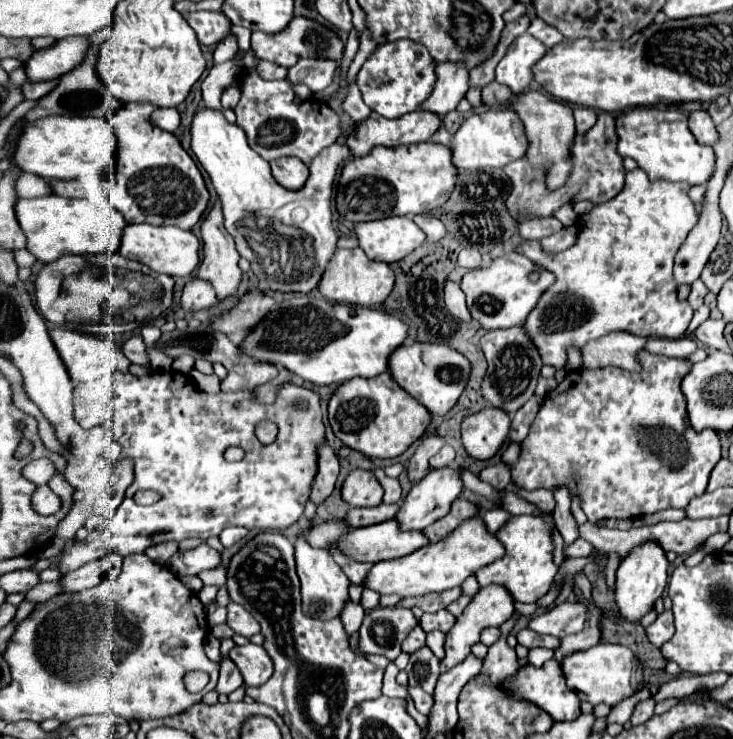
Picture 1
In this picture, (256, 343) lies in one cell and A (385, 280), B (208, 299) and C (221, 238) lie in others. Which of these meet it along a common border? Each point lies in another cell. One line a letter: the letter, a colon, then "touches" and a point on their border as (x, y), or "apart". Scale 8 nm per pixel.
A: touches (347, 303)
B: apart
C: apart

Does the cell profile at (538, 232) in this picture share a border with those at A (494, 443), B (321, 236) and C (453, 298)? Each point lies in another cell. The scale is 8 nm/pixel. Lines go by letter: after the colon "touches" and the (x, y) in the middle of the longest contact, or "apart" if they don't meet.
A: apart
B: apart
C: apart

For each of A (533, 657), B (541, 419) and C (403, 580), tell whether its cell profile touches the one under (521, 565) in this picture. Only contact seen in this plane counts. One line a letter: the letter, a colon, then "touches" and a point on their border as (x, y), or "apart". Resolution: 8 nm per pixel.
A: apart
B: apart
C: touches (497, 559)

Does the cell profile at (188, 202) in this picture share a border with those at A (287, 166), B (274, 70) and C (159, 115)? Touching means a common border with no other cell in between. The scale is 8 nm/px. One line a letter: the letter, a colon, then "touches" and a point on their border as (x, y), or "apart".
A: apart
B: apart
C: touches (157, 125)

